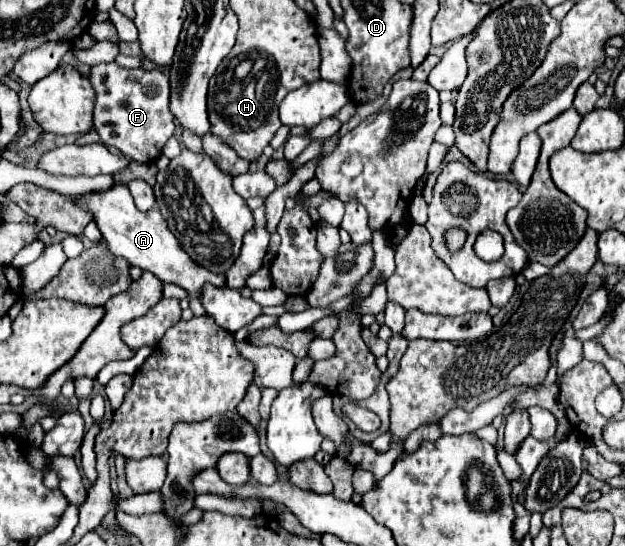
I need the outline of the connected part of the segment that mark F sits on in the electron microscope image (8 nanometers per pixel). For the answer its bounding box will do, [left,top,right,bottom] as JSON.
[88,63,176,161]

